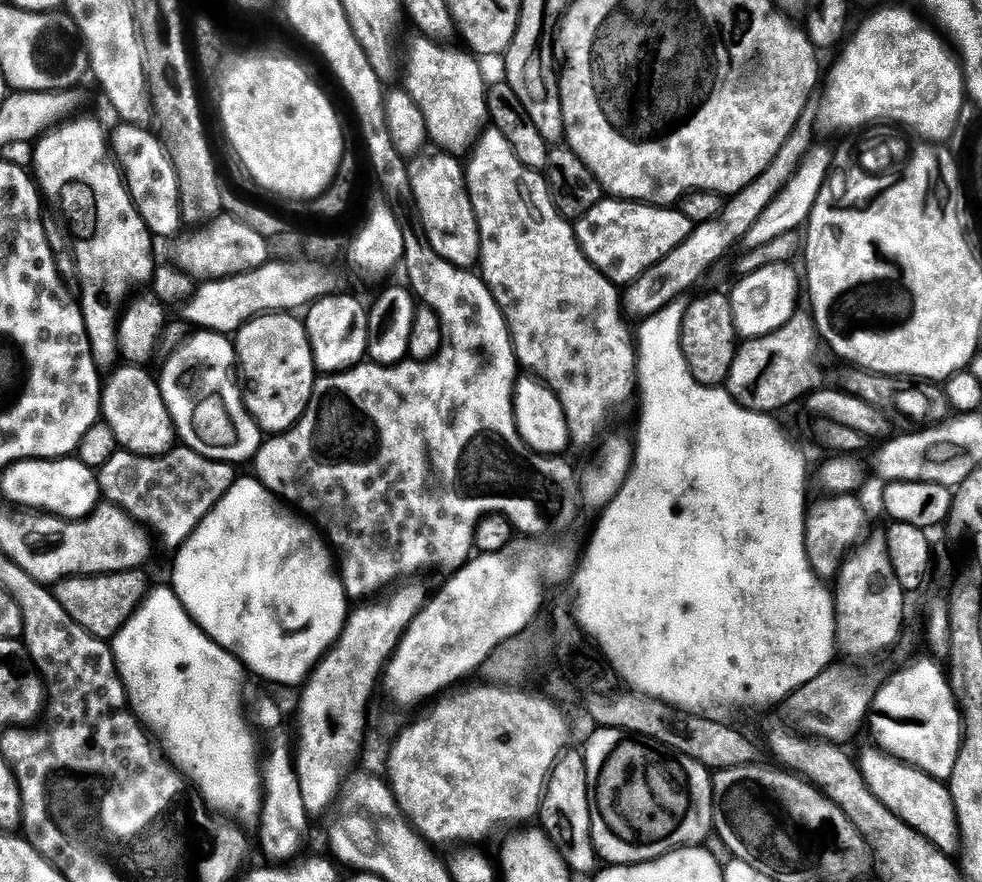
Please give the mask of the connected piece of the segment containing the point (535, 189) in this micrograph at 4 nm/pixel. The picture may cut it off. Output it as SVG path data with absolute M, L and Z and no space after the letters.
M487 127L484 135L480 137L475 148L472 149L466 160L466 179L468 181L468 197L474 206L476 221L480 227L480 263L478 265L479 275L484 284L490 290L494 302L502 310L502 314L508 323L508 329L512 335L512 345L516 351L516 362L525 373L531 374L540 383L550 389L562 402L562 410L566 414L566 426L568 427L568 438L573 445L580 448L588 448L596 440L596 435L603 428L608 420L608 415L612 410L624 403L633 395L634 387L638 382L638 348L634 343L634 332L628 329L629 321L626 319L625 311L622 307L622 292L617 285L613 284L608 277L602 275L594 265L588 261L586 254L580 248L580 243L576 237L576 229L569 221L564 219L564 215L557 210L552 201L552 195L548 189L548 182L543 175L535 168L528 168L520 159L518 154L510 146L508 139L498 131L497 128Z

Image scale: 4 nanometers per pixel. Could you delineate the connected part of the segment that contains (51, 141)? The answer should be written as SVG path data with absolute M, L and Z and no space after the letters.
M72 118L67 122L61 123L59 126L53 128L52 131L45 132L39 140L35 141L34 149L36 148L36 172L34 171L34 176L41 189L47 190L48 187L52 187L53 194L60 196L60 208L64 211L65 216L63 219L66 221L67 227L70 229L71 235L74 237L76 265L78 266L78 274L80 275L78 288L79 291L84 291L82 294L79 293L78 303L80 305L80 309L84 312L86 334L90 338L90 346L92 347L92 353L94 354L94 362L96 363L96 367L101 370L112 370L117 367L118 361L121 359L120 320L126 305L129 303L130 297L133 295L132 284L144 284L144 286L151 285L152 276L156 273L156 269L158 267L158 260L155 260L155 258L152 257L152 243L154 243L152 231L148 229L146 222L142 222L142 218L134 206L132 196L128 192L128 186L124 182L124 173L120 171L120 165L116 163L115 159L110 158L109 133L107 131L104 133L103 126L96 120L76 119L80 118Z

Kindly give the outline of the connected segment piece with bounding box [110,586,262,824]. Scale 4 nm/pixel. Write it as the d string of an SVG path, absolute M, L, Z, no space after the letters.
M168 586L153 587L149 591L147 599L114 637L110 647L124 689L131 700L137 700L140 707L140 723L158 741L163 755L191 781L209 809L221 817L236 822L241 820L244 824L251 820L252 823L259 821L262 760L256 757L256 736L244 717L244 665L196 625Z

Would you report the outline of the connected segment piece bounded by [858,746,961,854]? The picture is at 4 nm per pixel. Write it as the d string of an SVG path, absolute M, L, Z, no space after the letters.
M871 747L858 756L858 763L866 786L870 786L874 798L878 798L878 802L882 802L886 810L902 818L906 826L918 830L918 834L925 836L938 850L949 854L959 853L961 851L959 820L947 783L936 780L921 768L913 768L911 764L890 758L888 753L879 747Z

